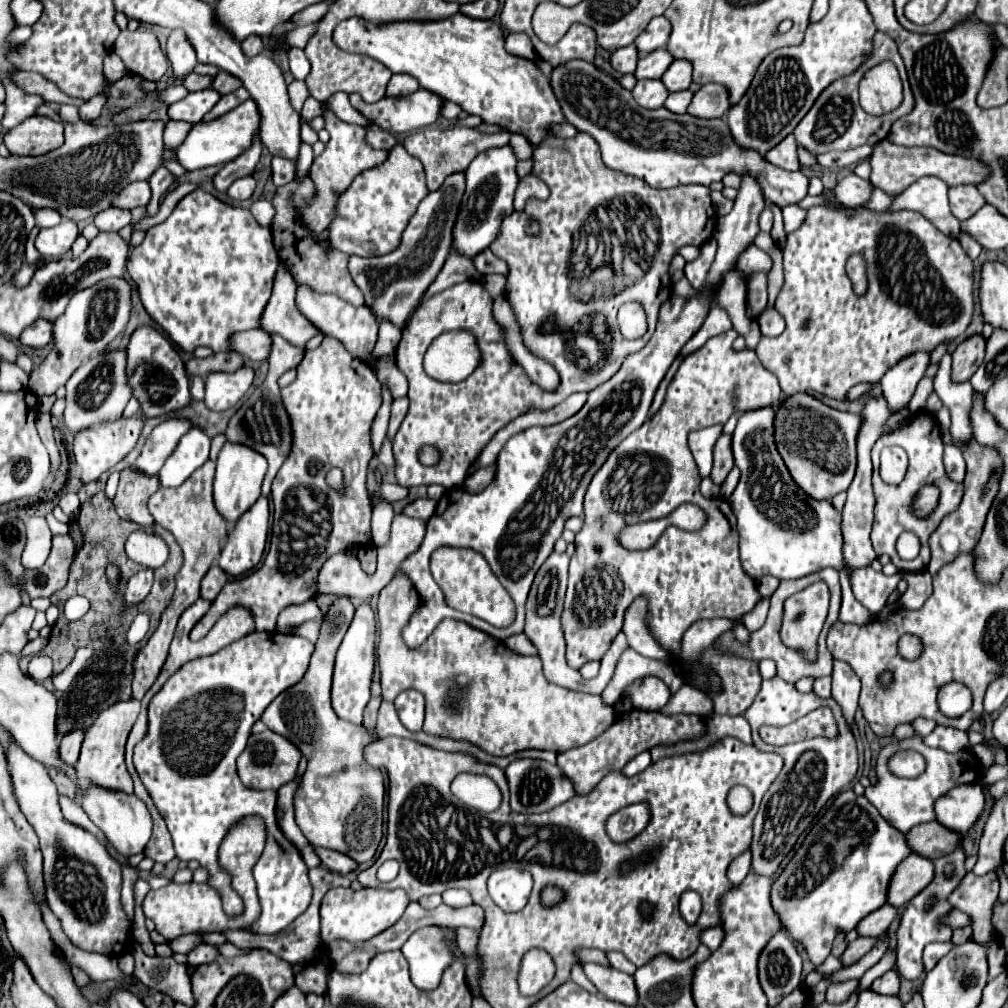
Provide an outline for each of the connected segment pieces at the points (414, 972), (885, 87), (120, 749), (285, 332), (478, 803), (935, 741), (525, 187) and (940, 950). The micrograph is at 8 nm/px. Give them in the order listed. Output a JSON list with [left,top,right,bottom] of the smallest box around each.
[[402,926,454,990],[860,62,902,114],[76,698,140,794],[260,264,320,348],[452,774,500,812],[924,726,968,752],[514,174,548,211],[924,942,954,972]]

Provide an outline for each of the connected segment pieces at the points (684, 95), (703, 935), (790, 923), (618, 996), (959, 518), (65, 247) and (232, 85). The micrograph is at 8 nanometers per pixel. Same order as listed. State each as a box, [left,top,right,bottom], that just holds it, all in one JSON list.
[[664,90,692,114],[700,926,724,950],[772,790,912,966],[582,963,638,1006],[927,438,1004,575],[36,220,80,258],[212,72,242,94]]

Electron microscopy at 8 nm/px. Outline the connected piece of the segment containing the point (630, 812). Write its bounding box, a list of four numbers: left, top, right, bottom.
[606,804,650,842]

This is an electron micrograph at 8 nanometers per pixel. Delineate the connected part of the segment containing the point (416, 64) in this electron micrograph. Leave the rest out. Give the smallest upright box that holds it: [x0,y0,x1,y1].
[334,12,564,146]

